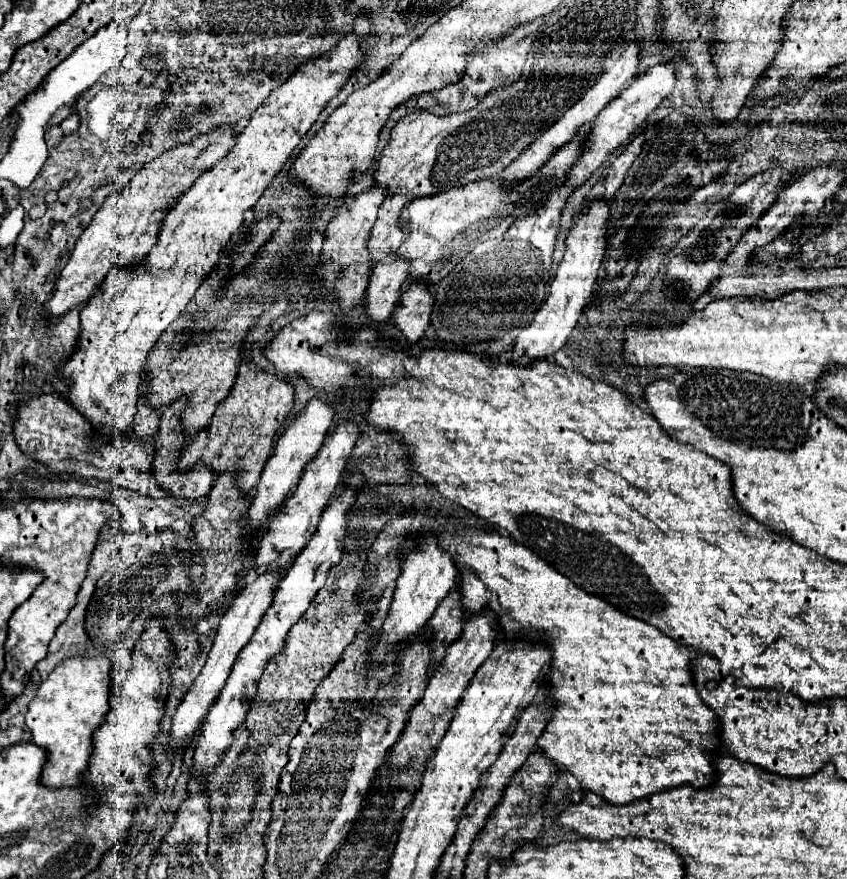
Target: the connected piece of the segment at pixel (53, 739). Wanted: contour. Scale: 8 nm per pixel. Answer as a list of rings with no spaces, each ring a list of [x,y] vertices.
[[[66,657],[66,661],[62,661],[62,665],[58,665],[38,687],[38,693],[30,701],[30,709],[26,713],[26,725],[32,731],[32,741],[48,751],[48,761],[42,771],[42,783],[46,787],[60,789],[82,785],[82,775],[88,769],[88,759],[92,755],[92,733],[110,711],[110,687],[112,663],[108,657]]]

